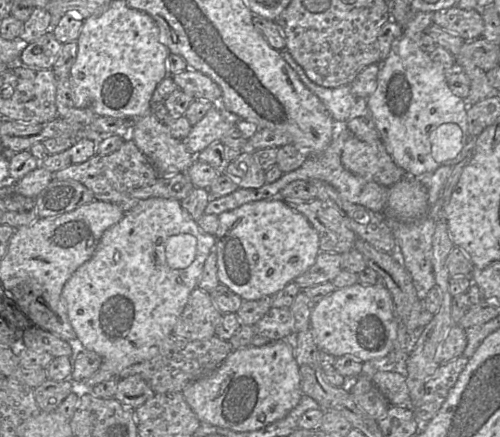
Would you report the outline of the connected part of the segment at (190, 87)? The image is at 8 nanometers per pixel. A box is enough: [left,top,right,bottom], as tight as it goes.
[172,69,222,104]

